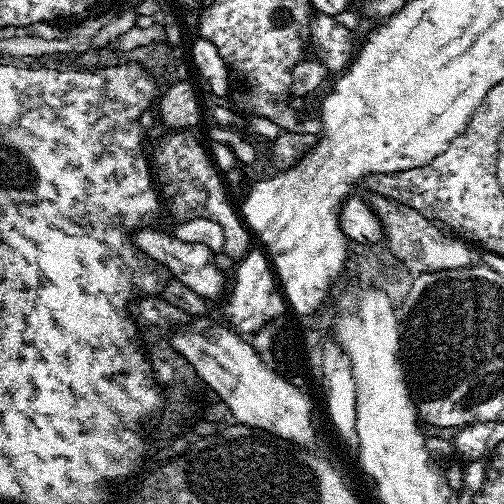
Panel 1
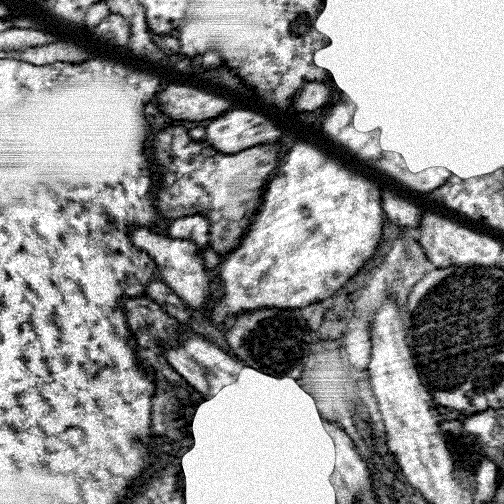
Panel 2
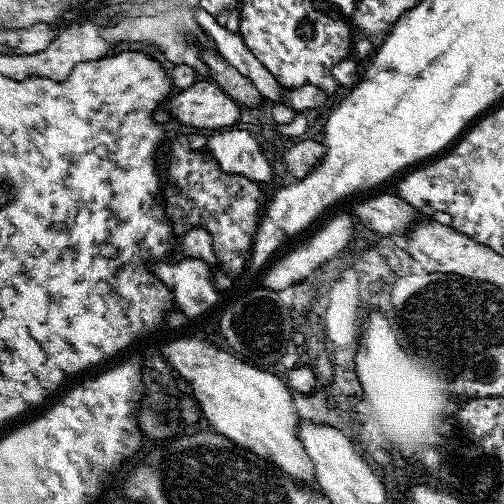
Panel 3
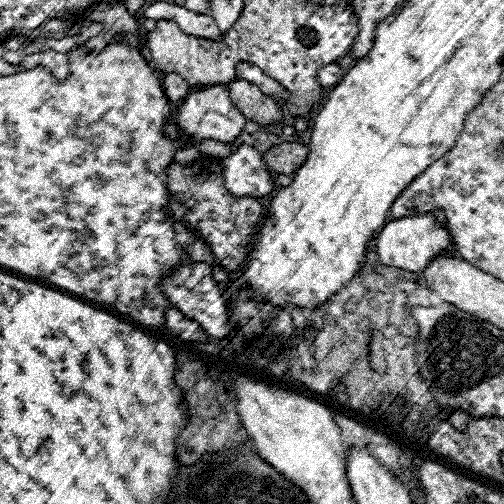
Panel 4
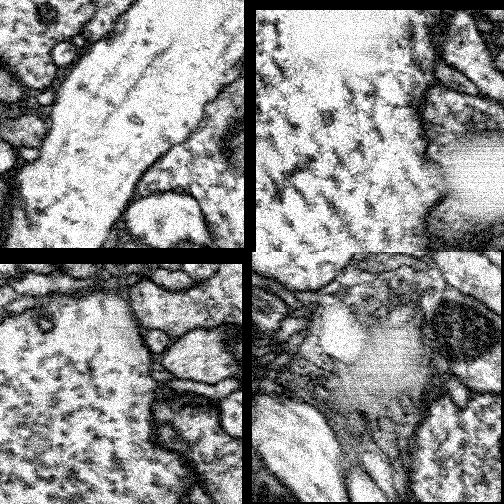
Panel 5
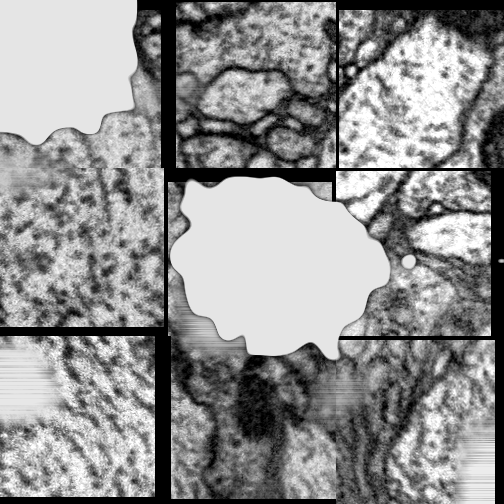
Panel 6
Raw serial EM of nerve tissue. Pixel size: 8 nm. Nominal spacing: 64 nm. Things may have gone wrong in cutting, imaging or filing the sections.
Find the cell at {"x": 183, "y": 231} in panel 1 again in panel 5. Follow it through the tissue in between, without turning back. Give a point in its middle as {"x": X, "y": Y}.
{"x": 200, "y": 498}

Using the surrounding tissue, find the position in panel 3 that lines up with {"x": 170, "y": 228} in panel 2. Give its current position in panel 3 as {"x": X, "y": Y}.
{"x": 178, "y": 248}

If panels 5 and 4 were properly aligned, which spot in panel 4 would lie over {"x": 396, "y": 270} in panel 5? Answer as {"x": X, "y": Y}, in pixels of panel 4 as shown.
{"x": 399, "y": 285}

